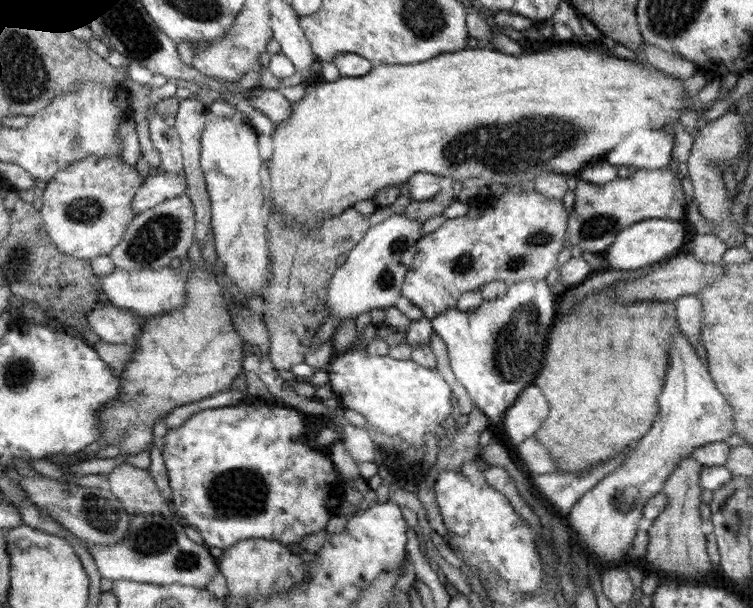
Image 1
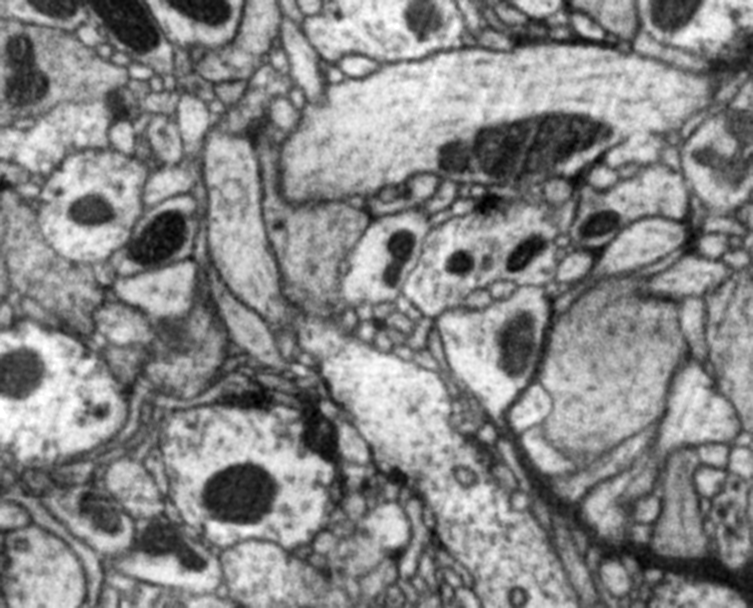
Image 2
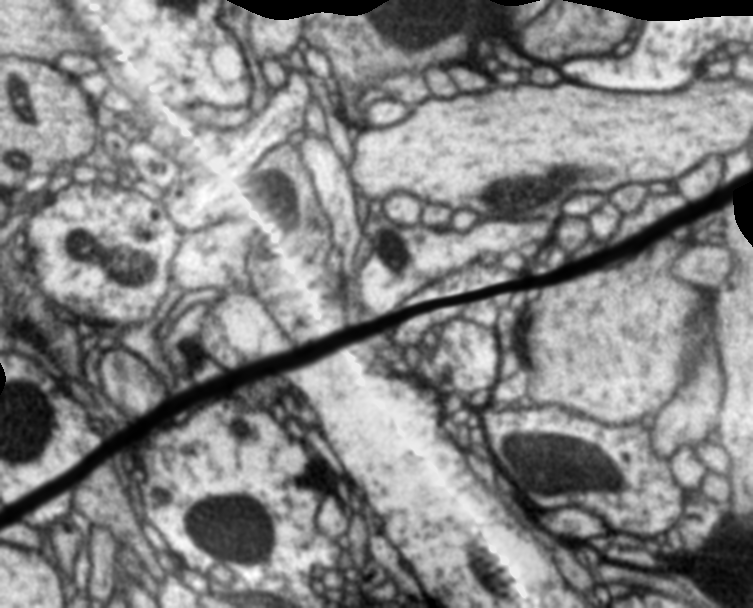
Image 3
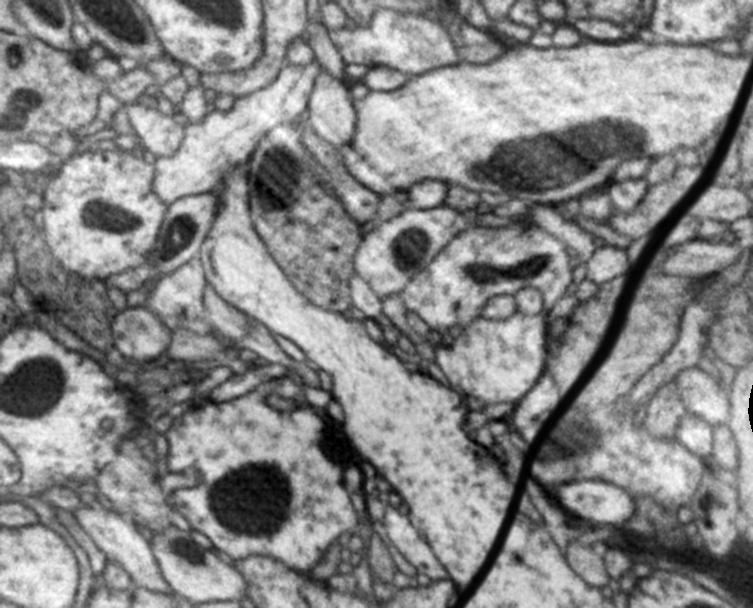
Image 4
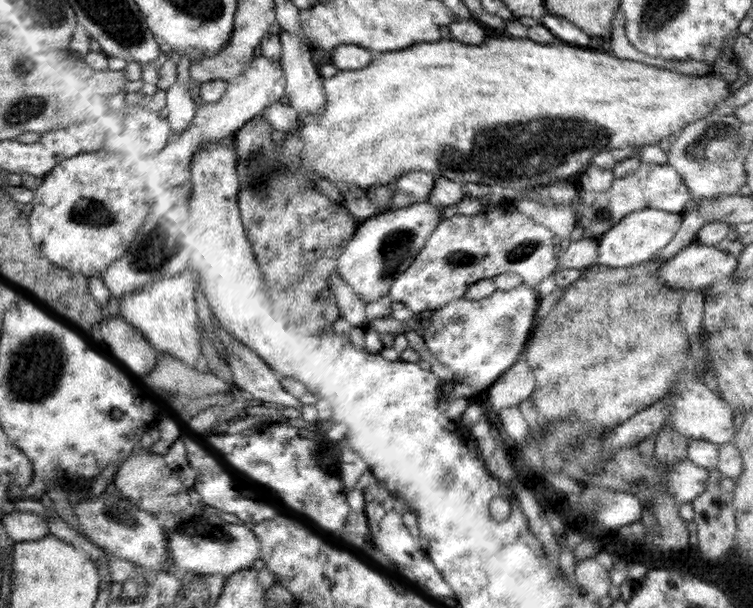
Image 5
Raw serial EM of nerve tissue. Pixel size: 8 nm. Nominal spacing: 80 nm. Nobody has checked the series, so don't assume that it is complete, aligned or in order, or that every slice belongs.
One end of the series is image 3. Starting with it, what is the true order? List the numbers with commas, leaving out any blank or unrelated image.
3, 4, 5, 2, 1

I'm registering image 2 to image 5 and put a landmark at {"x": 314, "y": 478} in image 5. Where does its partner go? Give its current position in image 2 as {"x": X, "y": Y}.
{"x": 310, "y": 463}

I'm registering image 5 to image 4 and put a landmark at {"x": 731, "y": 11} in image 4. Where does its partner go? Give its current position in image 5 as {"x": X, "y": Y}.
{"x": 700, "y": 30}

